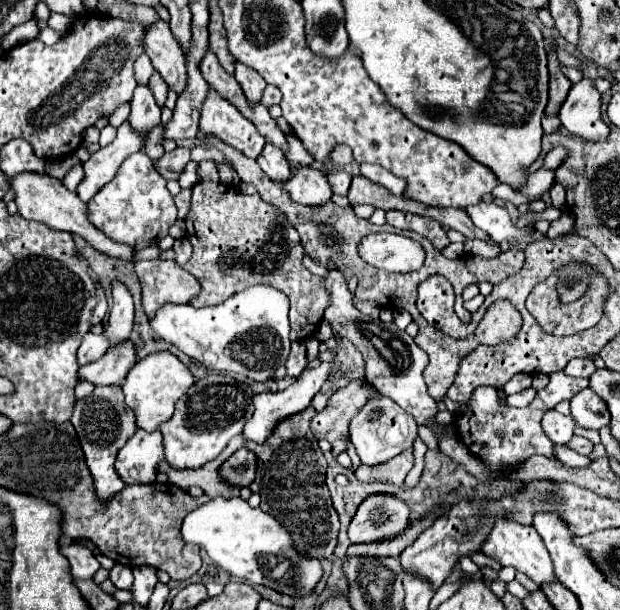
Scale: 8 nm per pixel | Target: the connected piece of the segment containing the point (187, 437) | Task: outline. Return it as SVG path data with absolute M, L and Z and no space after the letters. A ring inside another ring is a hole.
M207 375L199 379L177 401L173 417L159 427L165 441L165 461L175 469L203 467L207 461L213 461L227 443L243 431L247 417L253 413L253 395L251 385L225 375Z

